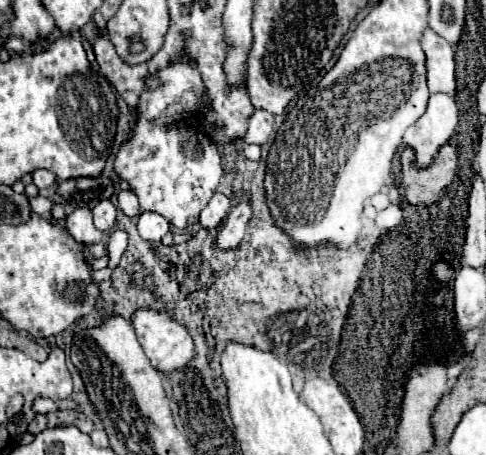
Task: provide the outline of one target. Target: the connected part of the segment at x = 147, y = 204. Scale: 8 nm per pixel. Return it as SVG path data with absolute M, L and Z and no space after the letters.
M177 63L157 75L163 85L141 95L133 137L121 145L115 171L137 193L143 211L155 211L177 229L187 229L199 221L203 207L217 191L223 175L221 151L197 127L177 125L177 117L195 117L203 103L203 81L197 69L189 63Z

